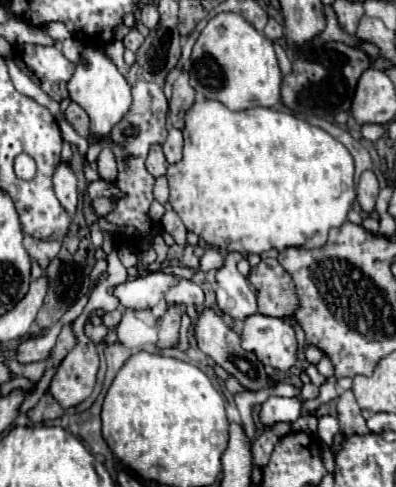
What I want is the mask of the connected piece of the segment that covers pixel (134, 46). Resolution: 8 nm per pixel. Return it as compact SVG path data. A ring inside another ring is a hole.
M134 28L134 30L130 30L126 36L124 36L124 46L128 48L128 50L132 50L132 52L136 52L140 46L142 46L142 42L144 42L144 36Z

